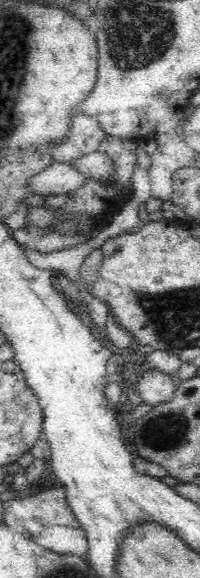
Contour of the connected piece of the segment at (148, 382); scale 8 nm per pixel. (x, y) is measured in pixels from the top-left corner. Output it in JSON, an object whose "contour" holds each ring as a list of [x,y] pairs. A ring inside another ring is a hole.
{"contour":[[[143,368],[139,376],[137,393],[140,394],[143,404],[157,407],[173,399],[176,388],[169,374],[153,368]]]}

